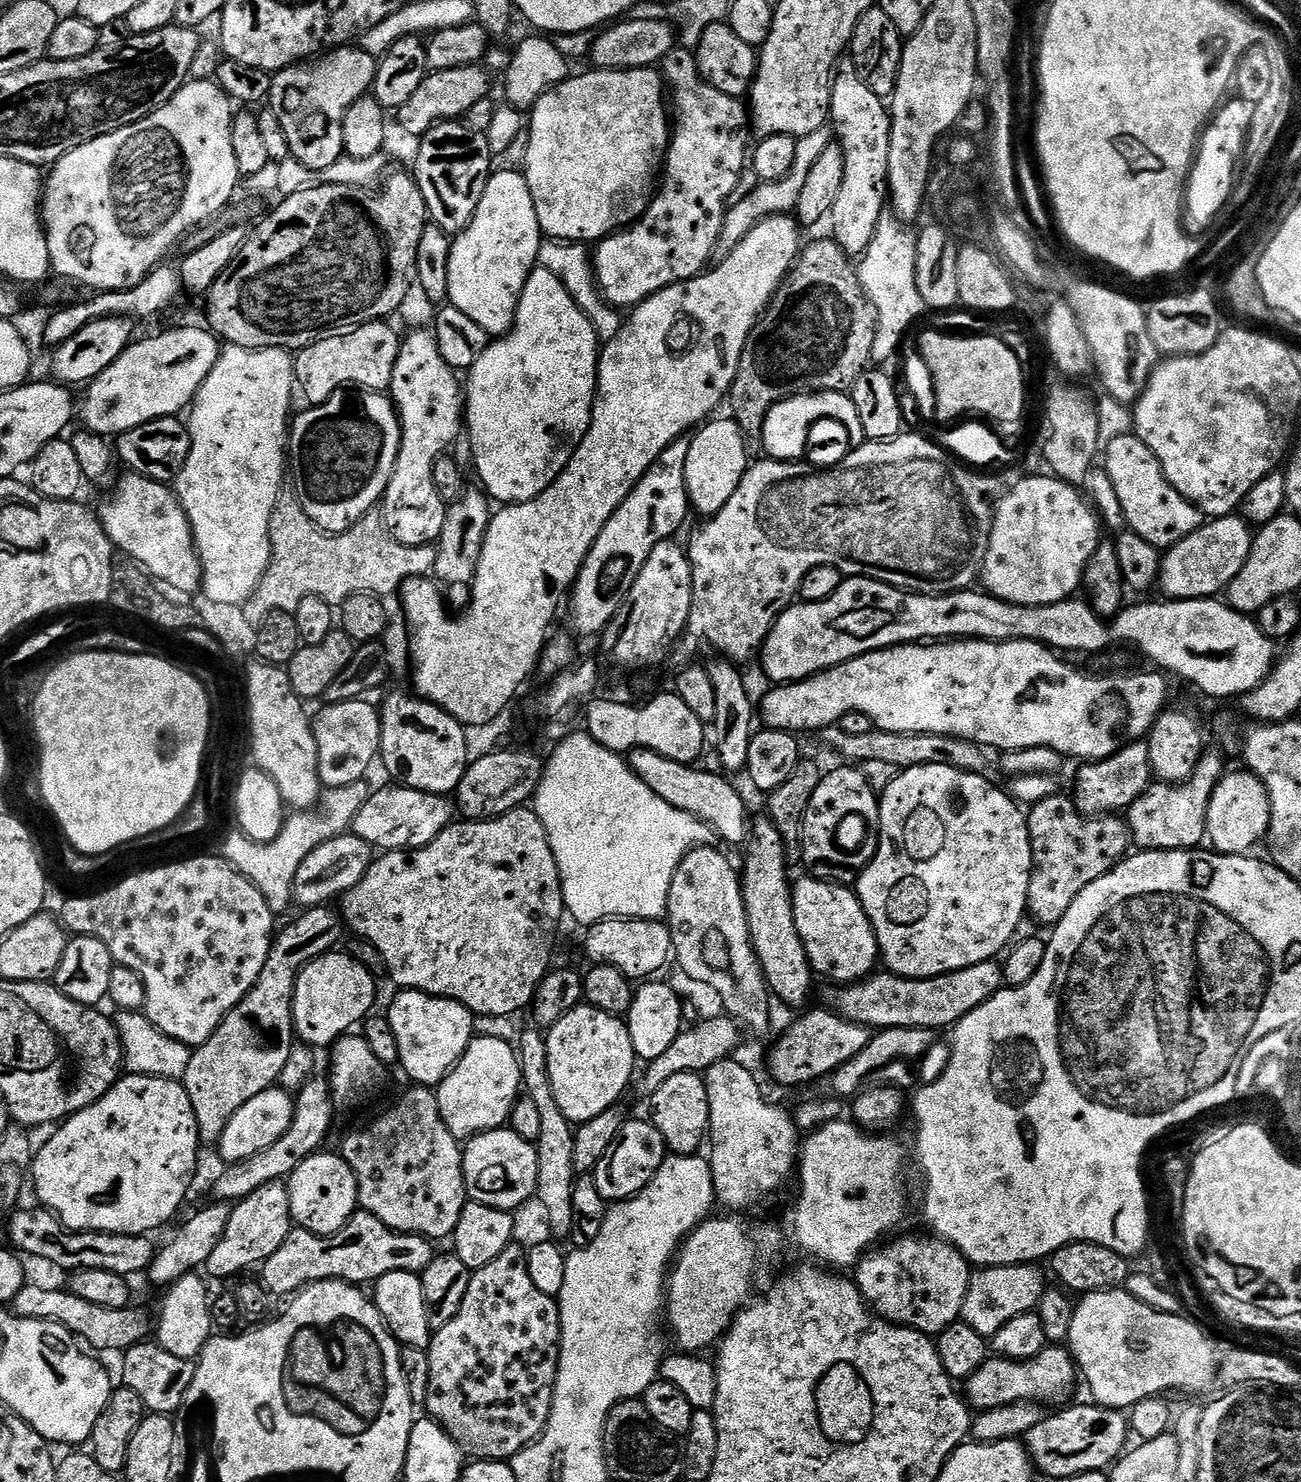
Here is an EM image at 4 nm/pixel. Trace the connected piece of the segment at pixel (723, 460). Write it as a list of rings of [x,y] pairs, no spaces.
[[[731,418],[716,419],[709,419],[688,440],[686,490],[688,491],[688,502],[691,511],[695,515],[697,512],[700,518],[716,516],[718,510],[722,510],[722,506],[726,506],[726,502],[730,502],[734,490],[738,490],[738,482],[742,482],[744,473],[750,467],[748,448],[744,445],[746,437],[736,425],[736,421]]]

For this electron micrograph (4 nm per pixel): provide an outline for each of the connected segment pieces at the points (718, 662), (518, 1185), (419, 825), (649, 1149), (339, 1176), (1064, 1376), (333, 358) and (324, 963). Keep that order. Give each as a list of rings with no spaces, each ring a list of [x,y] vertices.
[[[712,658],[706,667],[710,674],[710,683],[714,686],[714,718],[707,729],[706,736],[710,748],[716,751],[716,760],[725,768],[723,771],[743,773],[748,767],[746,754],[750,754],[750,742],[754,735],[754,700],[748,697],[748,688],[744,685],[744,676],[737,665],[723,658]]]
[[[511,1127],[493,1128],[491,1132],[481,1132],[463,1145],[464,1153],[464,1191],[469,1201],[494,1206],[505,1210],[516,1210],[519,1204],[530,1201],[536,1194],[538,1182],[538,1154],[535,1143],[522,1139]]]
[[[389,785],[369,793],[350,829],[354,836],[362,838],[373,849],[413,852],[434,842],[434,838],[438,838],[438,834],[442,834],[442,830],[453,823],[454,808],[445,797],[413,788],[409,792],[400,792],[400,785]]]
[[[628,1118],[597,1162],[594,1175],[598,1194],[602,1194],[602,1198],[609,1202],[629,1200],[630,1197],[637,1196],[651,1182],[654,1174],[658,1174],[660,1168],[652,1166],[661,1167],[665,1155],[664,1139],[655,1126],[647,1119]]]
[[[321,1150],[306,1158],[287,1177],[288,1197],[293,1221],[315,1236],[329,1236],[338,1231],[358,1208],[358,1186],[343,1156]]]
[[[1046,1346],[1029,1360],[1005,1360],[989,1358],[976,1369],[976,1373],[966,1381],[966,1400],[973,1409],[985,1412],[998,1406],[1010,1406],[1014,1402],[1030,1400],[1045,1402],[1068,1392],[1078,1384],[1078,1369],[1067,1347]]]
[[[369,322],[359,324],[357,328],[345,331],[343,334],[328,334],[315,340],[306,348],[301,348],[294,356],[294,384],[309,401],[309,405],[324,404],[334,392],[355,386],[360,390],[384,392],[391,385],[394,372],[394,362],[400,353],[401,333],[396,333],[388,322]]]
[[[341,950],[325,952],[296,975],[292,991],[292,1030],[301,1045],[327,1049],[341,1036],[363,1025],[376,1004],[376,980],[364,964]]]

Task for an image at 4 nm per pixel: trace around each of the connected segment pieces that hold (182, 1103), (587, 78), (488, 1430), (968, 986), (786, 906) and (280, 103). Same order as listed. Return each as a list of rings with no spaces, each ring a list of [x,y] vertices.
[[[131,1074],[121,1075],[120,1079],[116,1081],[116,1085],[114,1085],[98,1103],[86,1106],[82,1111],[76,1112],[73,1116],[69,1116],[67,1120],[63,1121],[63,1123],[61,1123],[59,1127],[53,1131],[57,1132],[54,1133],[53,1136],[41,1146],[41,1148],[37,1147],[35,1149],[30,1165],[30,1171],[32,1171],[32,1184],[34,1187],[36,1187],[36,1196],[38,1199],[40,1199],[37,1201],[39,1201],[43,1207],[47,1208],[52,1215],[57,1216],[57,1218],[63,1222],[64,1227],[71,1228],[73,1232],[117,1232],[118,1234],[134,1234],[135,1236],[155,1233],[155,1228],[162,1227],[163,1224],[166,1223],[167,1220],[170,1219],[171,1216],[183,1206],[184,1202],[186,1203],[186,1201],[189,1199],[188,1187],[190,1186],[192,1172],[195,1170],[196,1158],[197,1156],[201,1155],[202,1152],[200,1127],[194,1118],[194,1106],[192,1105],[192,1102],[192,1096],[190,1094],[186,1094],[184,1085],[179,1080],[167,1080],[161,1076],[133,1076]]]
[[[639,68],[638,70],[626,70],[625,72],[602,72],[599,70],[587,70],[581,76],[573,75],[567,80],[563,80],[561,84],[557,84],[556,87],[551,88],[542,98],[538,98],[538,102],[530,110],[530,119],[526,124],[526,141],[528,145],[524,148],[524,165],[522,165],[522,171],[526,182],[530,186],[530,198],[534,198],[534,210],[538,214],[538,222],[540,223],[541,233],[545,237],[559,240],[561,242],[599,242],[604,239],[605,236],[612,235],[613,232],[617,231],[621,226],[627,226],[636,223],[637,220],[643,216],[644,211],[648,209],[648,202],[654,195],[654,189],[658,184],[658,177],[662,172],[662,165],[664,163],[664,157],[668,155],[668,141],[670,139],[670,112],[666,107],[666,85],[664,83],[664,77],[661,75],[656,68]]]
[[[516,1242],[509,1244],[508,1248],[498,1254],[498,1258],[494,1258],[494,1262],[490,1262],[490,1266],[482,1266],[472,1272],[466,1298],[462,1298],[462,1308],[458,1310],[458,1314],[454,1314],[454,1318],[450,1318],[450,1322],[446,1322],[446,1326],[435,1329],[432,1342],[426,1349],[430,1362],[427,1415],[436,1423],[441,1424],[446,1434],[460,1447],[465,1457],[473,1461],[511,1461],[512,1457],[518,1455],[527,1444],[544,1435],[544,1427],[548,1425],[552,1409],[552,1395],[556,1385],[556,1363],[560,1361],[560,1305],[553,1297],[542,1294],[538,1286],[534,1286],[530,1278],[530,1270],[526,1270],[525,1249],[523,1247],[520,1249],[518,1244]]]
[[[995,959],[948,972],[945,976],[932,976],[929,980],[909,980],[887,970],[877,971],[865,980],[837,987],[835,1011],[865,1028],[935,1028],[955,1026],[970,1010],[982,1006],[1004,984],[1004,973]]]
[[[753,819],[746,841],[747,848],[748,857],[744,860],[744,872],[742,868],[742,893],[752,948],[756,952],[769,993],[775,999],[777,996],[788,1008],[803,1009],[809,1003],[807,1000],[812,992],[814,973],[812,964],[808,961],[806,946],[794,922],[792,890],[790,879],[788,880],[788,868],[784,865],[784,839],[771,820]]]
[[[341,46],[319,58],[297,62],[291,68],[281,68],[273,75],[270,109],[281,123],[286,142],[289,143],[291,159],[302,162],[302,166],[310,170],[326,170],[326,166],[334,166],[334,162],[340,160],[344,155],[342,122],[346,118],[346,110],[350,110],[356,99],[371,89],[376,80],[377,63],[377,57],[364,51],[363,47]]]

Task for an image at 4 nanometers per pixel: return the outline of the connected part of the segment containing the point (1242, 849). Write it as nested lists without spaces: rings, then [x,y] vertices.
[[[1247,770],[1229,771],[1221,776],[1208,810],[1207,839],[1217,853],[1238,856],[1251,853],[1256,843],[1268,835],[1270,826],[1270,798],[1262,781]]]

